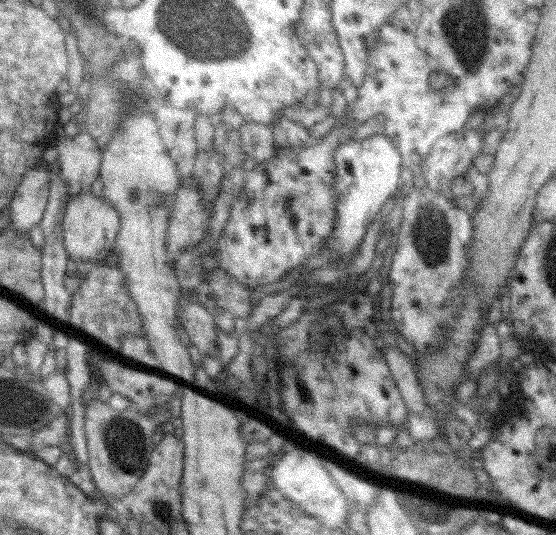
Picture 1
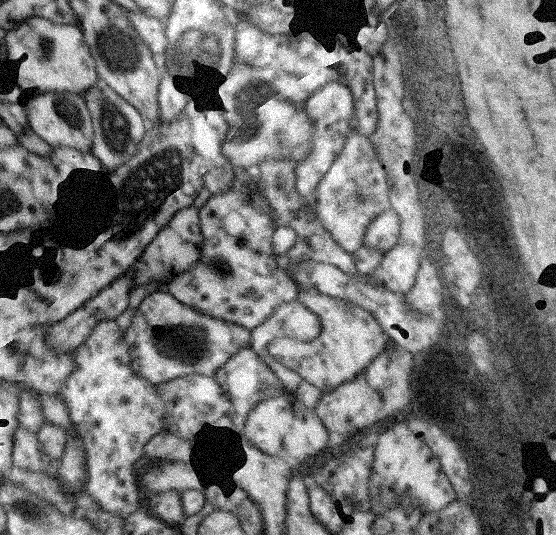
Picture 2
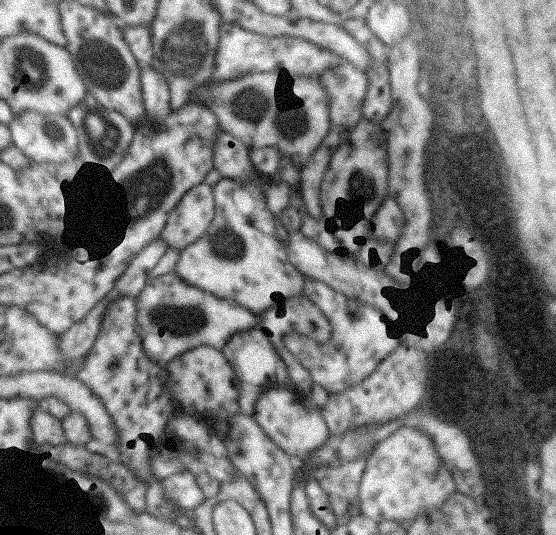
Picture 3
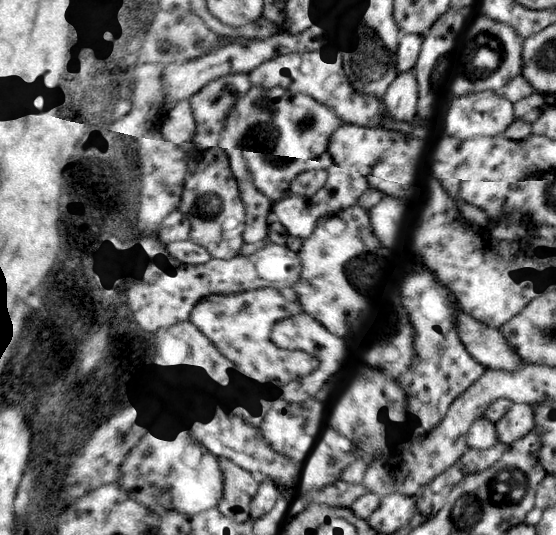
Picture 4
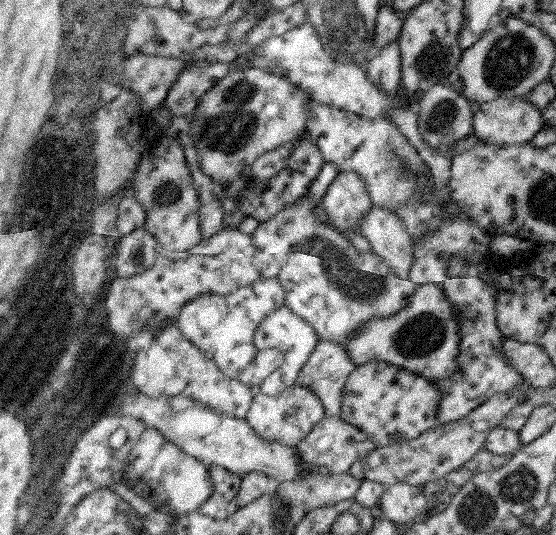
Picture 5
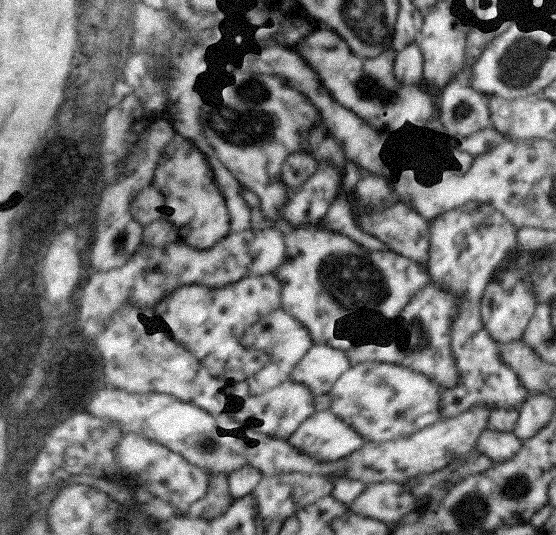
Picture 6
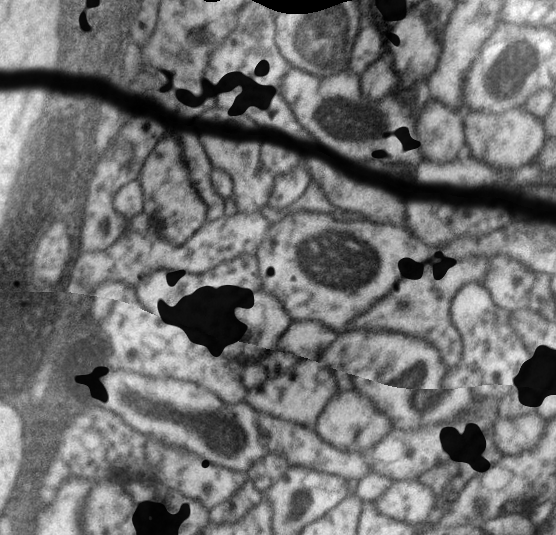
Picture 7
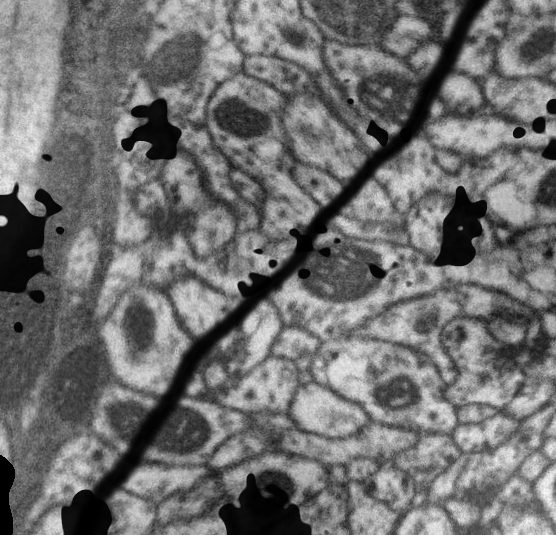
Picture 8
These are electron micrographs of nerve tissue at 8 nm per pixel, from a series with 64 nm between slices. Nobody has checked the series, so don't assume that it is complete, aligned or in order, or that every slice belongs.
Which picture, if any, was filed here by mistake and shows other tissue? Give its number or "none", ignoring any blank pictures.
1

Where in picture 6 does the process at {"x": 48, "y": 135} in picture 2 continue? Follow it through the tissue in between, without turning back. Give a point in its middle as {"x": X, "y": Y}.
{"x": 533, "y": 118}

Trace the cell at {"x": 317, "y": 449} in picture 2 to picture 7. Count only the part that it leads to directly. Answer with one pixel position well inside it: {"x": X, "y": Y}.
{"x": 301, "y": 396}

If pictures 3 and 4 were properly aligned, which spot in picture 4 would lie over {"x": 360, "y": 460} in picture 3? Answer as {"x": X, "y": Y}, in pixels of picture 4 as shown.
{"x": 218, "y": 451}

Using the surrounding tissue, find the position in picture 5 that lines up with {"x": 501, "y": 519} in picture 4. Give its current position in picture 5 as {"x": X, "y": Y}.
{"x": 511, "y": 521}

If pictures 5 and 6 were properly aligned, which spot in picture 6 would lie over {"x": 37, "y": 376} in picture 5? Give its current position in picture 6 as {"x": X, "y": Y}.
{"x": 13, "y": 379}

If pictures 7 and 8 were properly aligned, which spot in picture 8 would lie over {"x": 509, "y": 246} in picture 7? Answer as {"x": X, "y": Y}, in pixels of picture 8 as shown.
{"x": 502, "y": 278}

